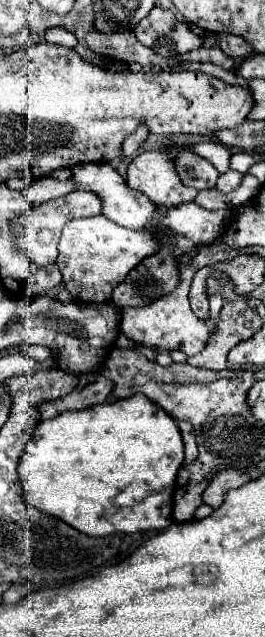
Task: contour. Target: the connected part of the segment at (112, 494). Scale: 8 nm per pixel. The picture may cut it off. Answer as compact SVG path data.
M131 395L81 411L63 411L53 419L41 421L21 455L19 477L29 507L55 515L91 537L105 537L111 533L137 533L169 527L173 523L173 485L181 463L183 441L177 421L147 397Z

